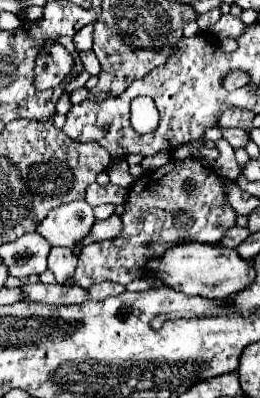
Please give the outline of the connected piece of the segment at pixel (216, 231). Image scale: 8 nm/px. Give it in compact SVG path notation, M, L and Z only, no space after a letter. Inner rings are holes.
M171 159L167 165L145 171L129 189L129 197L125 203L123 231L119 237L111 241L83 245L79 253L79 265L73 275L73 281L89 289L95 283L115 281L115 283L131 283L133 279L143 279L147 275L147 263L161 259L163 253L181 243L219 243L227 229L235 227L237 213L227 201L225 183L215 173L201 165L199 159ZM191 179L195 185L191 191L185 191L183 183Z

